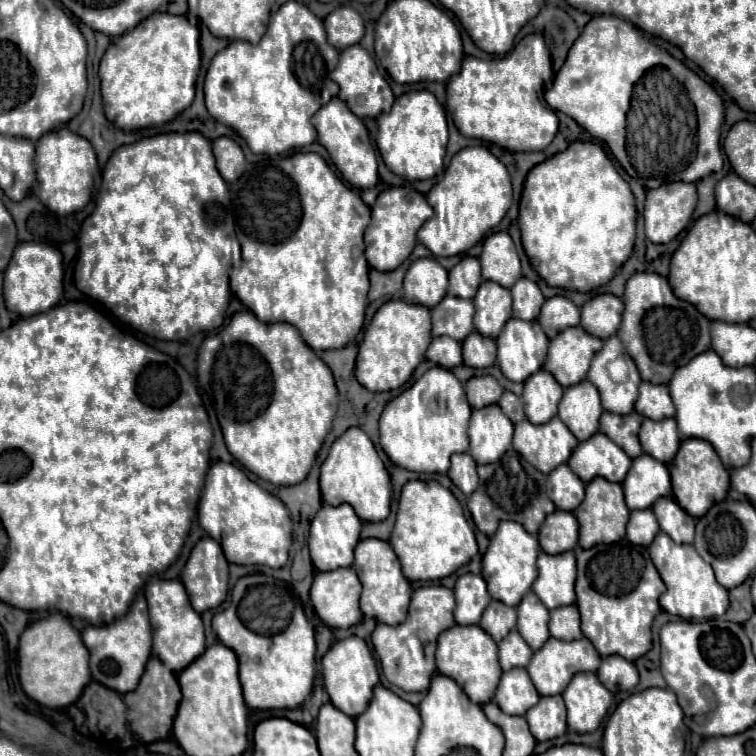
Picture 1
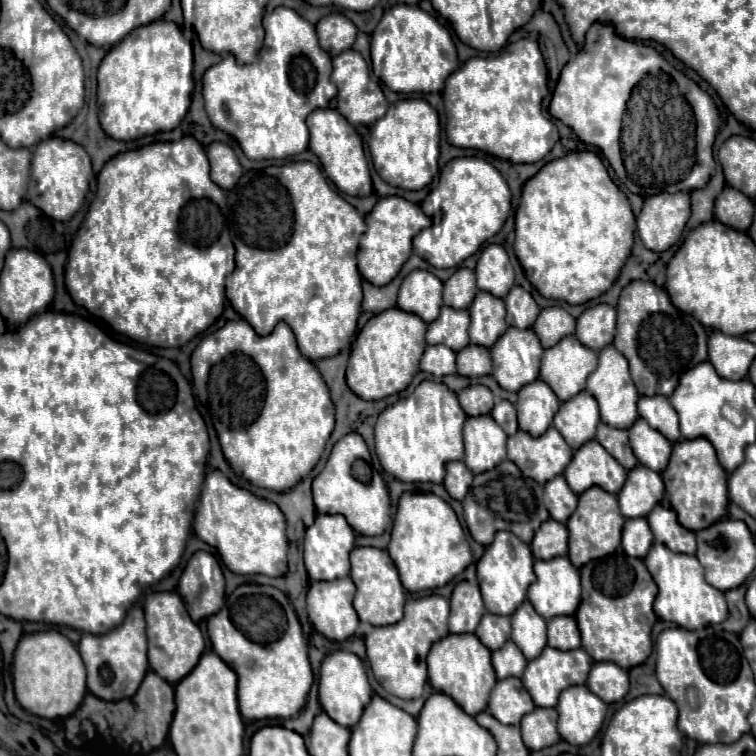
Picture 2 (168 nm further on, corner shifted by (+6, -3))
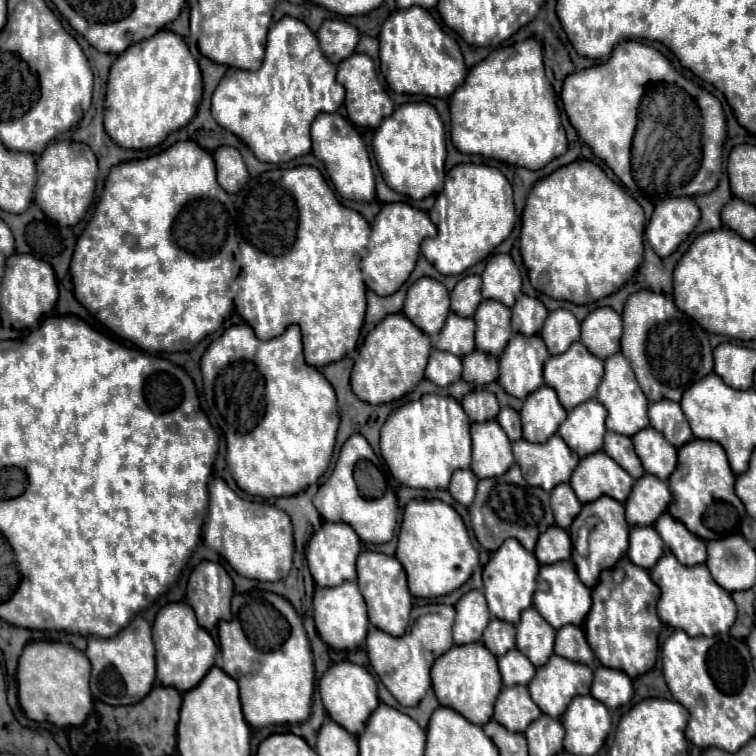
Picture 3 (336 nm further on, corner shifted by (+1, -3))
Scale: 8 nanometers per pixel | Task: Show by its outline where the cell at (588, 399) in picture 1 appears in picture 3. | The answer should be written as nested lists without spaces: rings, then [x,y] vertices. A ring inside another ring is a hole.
[[[593,398],[579,404],[575,410],[569,410],[567,420],[559,426],[557,434],[575,450],[575,454],[579,454],[579,458],[585,458],[603,448],[603,436],[607,432],[605,418],[607,410]]]

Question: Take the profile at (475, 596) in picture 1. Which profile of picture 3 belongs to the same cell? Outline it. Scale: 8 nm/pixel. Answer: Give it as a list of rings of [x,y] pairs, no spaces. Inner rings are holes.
[[[471,590],[455,604],[455,626],[453,626],[453,640],[457,646],[481,642],[481,634],[491,620],[487,610],[487,602],[483,592]]]

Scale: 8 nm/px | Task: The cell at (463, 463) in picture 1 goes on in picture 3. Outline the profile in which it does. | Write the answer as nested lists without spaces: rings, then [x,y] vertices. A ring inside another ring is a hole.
[[[455,470],[451,476],[451,486],[449,494],[463,506],[469,506],[475,498],[475,488],[477,488],[477,478],[471,474],[471,470]]]

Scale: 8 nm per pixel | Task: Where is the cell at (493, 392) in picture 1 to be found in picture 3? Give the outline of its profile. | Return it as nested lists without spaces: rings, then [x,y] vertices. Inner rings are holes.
[[[473,390],[463,398],[463,410],[467,412],[471,422],[487,422],[493,420],[499,412],[499,402],[495,394],[487,390]]]

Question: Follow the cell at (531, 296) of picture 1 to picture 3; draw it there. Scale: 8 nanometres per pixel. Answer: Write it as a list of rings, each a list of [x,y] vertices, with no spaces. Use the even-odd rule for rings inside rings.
[[[519,296],[519,302],[515,302],[513,310],[513,332],[519,332],[523,336],[535,336],[543,328],[543,322],[547,318],[547,308],[531,296]]]

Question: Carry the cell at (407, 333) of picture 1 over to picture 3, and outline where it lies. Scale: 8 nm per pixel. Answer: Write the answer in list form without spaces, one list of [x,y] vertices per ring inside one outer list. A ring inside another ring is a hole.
[[[389,314],[365,336],[359,348],[359,356],[351,370],[353,394],[367,404],[389,404],[399,400],[423,380],[429,352],[431,342],[427,334],[423,334],[405,314]]]

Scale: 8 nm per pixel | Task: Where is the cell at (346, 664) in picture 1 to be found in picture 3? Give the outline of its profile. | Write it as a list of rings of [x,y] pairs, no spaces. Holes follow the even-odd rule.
[[[339,662],[333,664],[323,678],[319,680],[319,694],[323,700],[323,706],[333,722],[343,726],[349,734],[359,736],[365,730],[365,722],[371,716],[371,712],[377,708],[379,698],[377,698],[377,684],[373,676],[363,668],[353,662]]]

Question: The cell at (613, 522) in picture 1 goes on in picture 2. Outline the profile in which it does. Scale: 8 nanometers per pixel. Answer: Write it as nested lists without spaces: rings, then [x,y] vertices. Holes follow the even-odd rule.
[[[592,486],[586,492],[582,492],[576,512],[566,522],[570,532],[570,546],[568,546],[570,562],[574,562],[574,566],[580,568],[586,562],[590,562],[590,558],[602,558],[606,554],[612,554],[620,546],[622,524],[624,524],[624,516],[618,512],[616,494],[610,494],[598,486]]]

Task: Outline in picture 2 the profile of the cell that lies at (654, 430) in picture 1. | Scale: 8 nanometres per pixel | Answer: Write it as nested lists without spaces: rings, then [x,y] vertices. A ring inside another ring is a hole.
[[[638,418],[628,430],[630,430],[630,446],[638,462],[650,466],[650,470],[662,472],[668,464],[672,442],[658,430],[650,428],[648,422],[642,418]]]

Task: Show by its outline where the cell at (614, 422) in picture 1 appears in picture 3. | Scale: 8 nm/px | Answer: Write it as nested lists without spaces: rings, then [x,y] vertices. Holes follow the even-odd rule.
[[[607,432],[603,452],[611,454],[611,458],[615,458],[615,462],[619,462],[619,466],[623,466],[623,470],[627,470],[633,478],[641,478],[645,474],[639,458],[633,450],[631,438],[615,434],[615,432]]]

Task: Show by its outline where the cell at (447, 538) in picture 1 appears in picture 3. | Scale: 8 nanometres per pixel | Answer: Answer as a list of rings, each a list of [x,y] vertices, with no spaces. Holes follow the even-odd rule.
[[[411,500],[405,506],[395,556],[407,572],[411,594],[417,598],[437,598],[457,590],[479,564],[479,554],[469,540],[461,516],[441,500]]]

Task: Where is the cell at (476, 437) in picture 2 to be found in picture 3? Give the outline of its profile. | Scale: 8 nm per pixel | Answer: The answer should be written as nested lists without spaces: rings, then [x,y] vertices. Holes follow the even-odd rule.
[[[495,420],[471,424],[473,462],[471,470],[477,478],[499,478],[513,464],[511,442]]]

